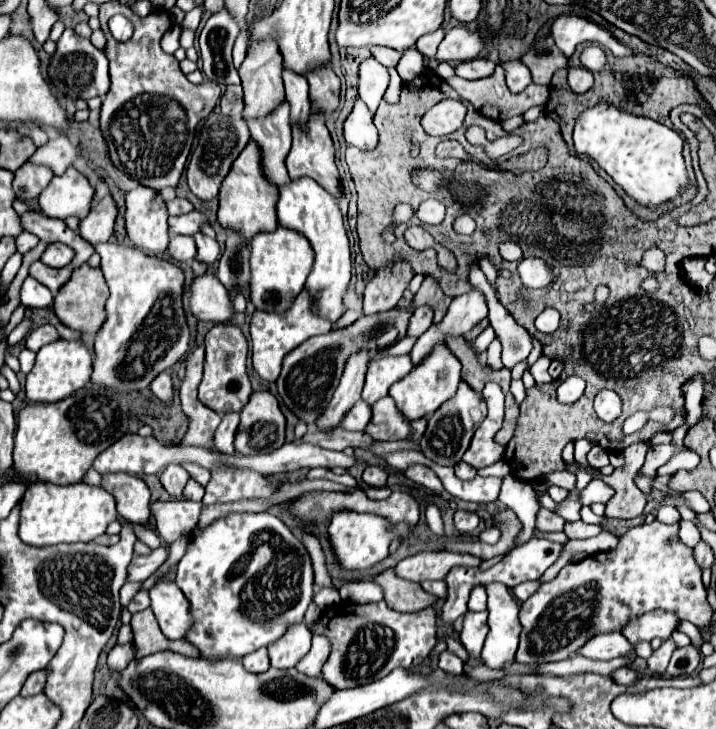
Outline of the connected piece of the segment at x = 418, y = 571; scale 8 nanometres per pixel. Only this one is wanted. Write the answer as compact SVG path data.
M418 552L400 560L394 568L396 576L410 580L410 582L424 582L424 580L444 580L454 566L476 568L480 566L480 558L470 554L456 554L456 552Z

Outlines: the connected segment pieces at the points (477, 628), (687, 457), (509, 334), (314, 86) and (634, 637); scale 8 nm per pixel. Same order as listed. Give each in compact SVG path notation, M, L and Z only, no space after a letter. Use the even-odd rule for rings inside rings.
M466 612L464 614L463 628L460 633L460 642L468 652L468 666L484 666L482 660L482 646L486 638L486 612Z
M686 448L684 452L676 454L670 462L666 462L664 466L660 466L660 468L658 468L658 476L672 476L674 472L678 472L678 470L682 470L682 468L684 468L684 470L692 470L692 468L698 466L698 462L700 462L698 454Z
M472 268L470 283L486 296L488 302L488 318L490 324L502 342L502 362L506 368L514 368L518 362L524 362L532 352L532 336L524 326L518 326L514 318L500 306L494 288L488 284L486 276L480 268Z
M324 64L322 68L306 72L306 80L310 84L312 110L322 110L322 112L336 110L340 98L340 80L334 74L334 70Z
M654 610L654 612L648 612L648 614L640 616L640 618L630 620L622 628L622 634L626 636L626 640L632 646L636 646L642 640L646 640L646 642L650 642L652 638L666 640L676 630L676 624L678 624L678 618L670 616L670 612Z

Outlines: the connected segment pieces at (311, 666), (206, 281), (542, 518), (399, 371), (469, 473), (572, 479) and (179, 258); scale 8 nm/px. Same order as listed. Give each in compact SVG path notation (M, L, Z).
M314 636L310 652L298 662L296 670L306 676L312 676L312 678L322 676L322 666L326 662L328 654L330 654L330 642L326 640L326 636Z
M204 274L190 284L190 312L204 322L226 322L232 318L232 304L216 274Z
M540 508L538 512L538 522L536 522L536 528L540 532L560 532L564 526L564 518L560 518L558 514L546 510L546 508Z
M390 356L382 360L372 360L366 372L366 384L362 390L362 400L366 404L374 404L376 400L388 394L388 388L402 380L412 368L410 356Z
M466 462L456 464L456 466L454 466L454 470L456 470L456 476L458 476L460 480L464 480L464 482L468 482L468 480L474 480L474 478L476 478L476 468L470 468Z
M562 470L562 472L554 472L554 474L548 474L542 482L532 482L534 484L534 490L540 490L540 492L546 492L550 486L560 486L560 488L566 488L566 490L572 490L574 484L576 484L576 476Z
M176 236L176 238L172 238L170 244L168 244L168 254L176 262L192 262L194 256L196 256L194 238L190 238L190 236Z

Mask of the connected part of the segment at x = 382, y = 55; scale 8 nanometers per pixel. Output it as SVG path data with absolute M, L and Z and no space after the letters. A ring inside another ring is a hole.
M372 46L370 52L372 52L372 56L374 56L382 66L386 66L386 68L396 66L398 60L400 60L400 56L402 56L398 50L390 50L390 48L382 48L382 46Z

